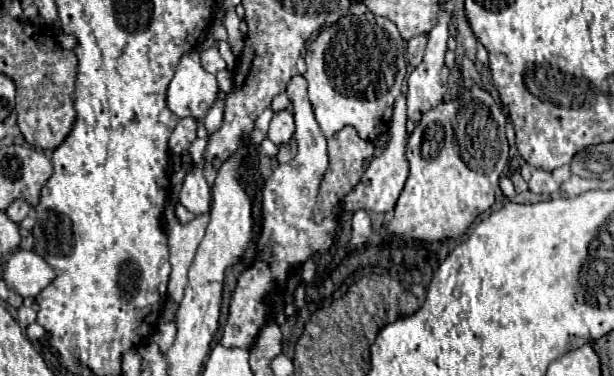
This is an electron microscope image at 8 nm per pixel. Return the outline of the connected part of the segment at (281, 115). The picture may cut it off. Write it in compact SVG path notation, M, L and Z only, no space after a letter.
M278 111L274 113L272 121L270 121L270 129L268 129L268 139L276 145L284 145L292 139L294 135L294 117L290 111Z

